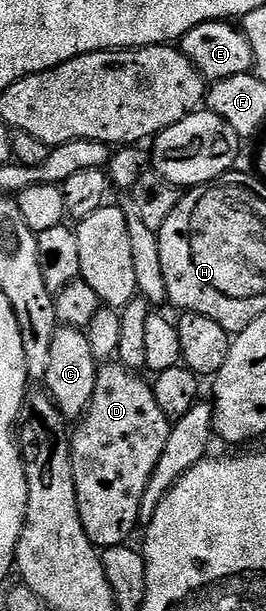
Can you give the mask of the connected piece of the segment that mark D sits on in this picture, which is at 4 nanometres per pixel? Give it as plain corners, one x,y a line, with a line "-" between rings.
117,362
103,363
98,370
92,402
81,417
82,425
78,429
75,427
72,432
72,474
76,482
80,522
84,526
84,534
88,534
94,547
99,550
120,547
130,540
128,538
144,511
144,494
164,454
164,446
168,446
168,434
172,427
172,422
156,402
153,387
133,374
129,367
122,367

